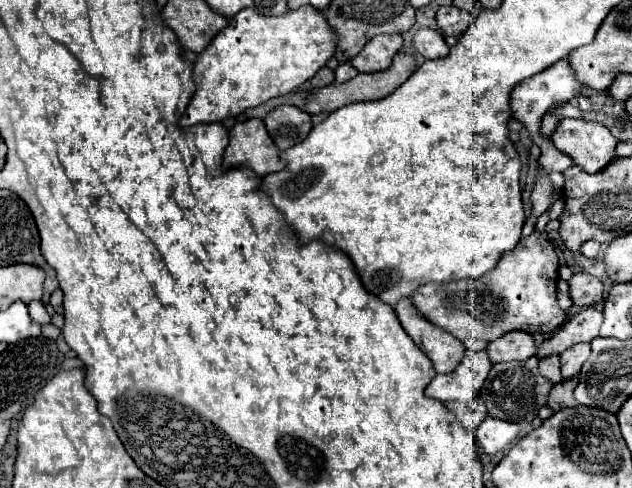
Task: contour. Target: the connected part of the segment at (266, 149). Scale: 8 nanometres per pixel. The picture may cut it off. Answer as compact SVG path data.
M247 119L229 129L229 145L223 153L223 169L247 167L257 177L279 171L279 149L273 145L261 119Z

